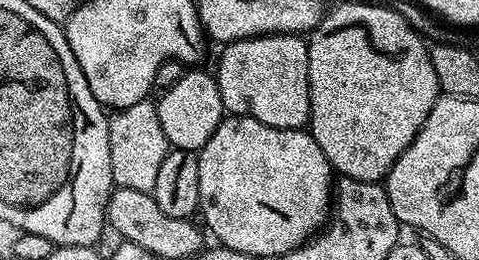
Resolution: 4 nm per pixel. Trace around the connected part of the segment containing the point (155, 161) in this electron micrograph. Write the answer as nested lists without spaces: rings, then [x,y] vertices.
[[[145,99],[117,110],[109,120],[109,149],[115,186],[153,192],[160,164],[170,150],[160,126],[157,106]]]

